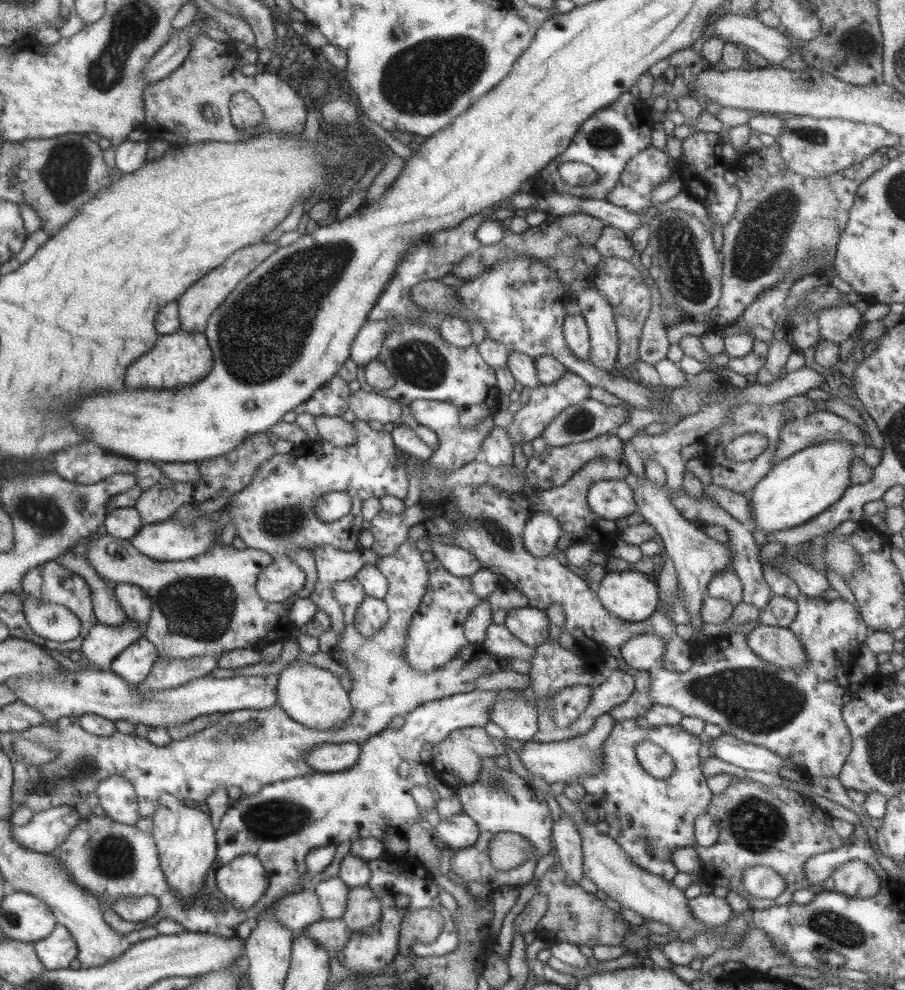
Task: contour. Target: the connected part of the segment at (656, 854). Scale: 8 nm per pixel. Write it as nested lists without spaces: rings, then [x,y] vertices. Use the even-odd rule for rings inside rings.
[[[644,717],[615,721],[602,747],[601,770],[577,780],[576,789],[581,793],[573,796],[575,804],[585,811],[596,811],[599,821],[610,825],[609,836],[632,861],[667,881],[672,881],[679,871],[672,861],[673,851],[697,845],[695,821],[707,814],[715,796],[701,770],[699,750],[702,743],[702,737],[682,729],[680,723],[658,728],[650,726]],[[644,739],[660,744],[672,756],[676,770],[669,780],[647,774],[638,762],[636,745]]]

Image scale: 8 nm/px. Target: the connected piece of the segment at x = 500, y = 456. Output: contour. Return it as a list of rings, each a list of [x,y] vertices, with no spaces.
[[[496,424],[481,445],[481,458],[494,468],[512,466],[515,464],[513,448],[506,427]]]

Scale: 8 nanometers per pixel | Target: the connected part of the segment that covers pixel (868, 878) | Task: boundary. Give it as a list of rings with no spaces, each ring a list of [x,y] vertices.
[[[852,860],[838,866],[820,886],[822,890],[834,890],[858,898],[876,896],[882,888],[876,872],[862,860]]]

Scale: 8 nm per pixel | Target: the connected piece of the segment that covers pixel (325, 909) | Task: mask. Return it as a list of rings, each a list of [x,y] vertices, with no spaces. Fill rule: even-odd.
[[[339,876],[320,881],[315,886],[314,890],[320,898],[323,919],[343,919],[344,912],[347,910],[348,889],[350,887],[344,884]]]

